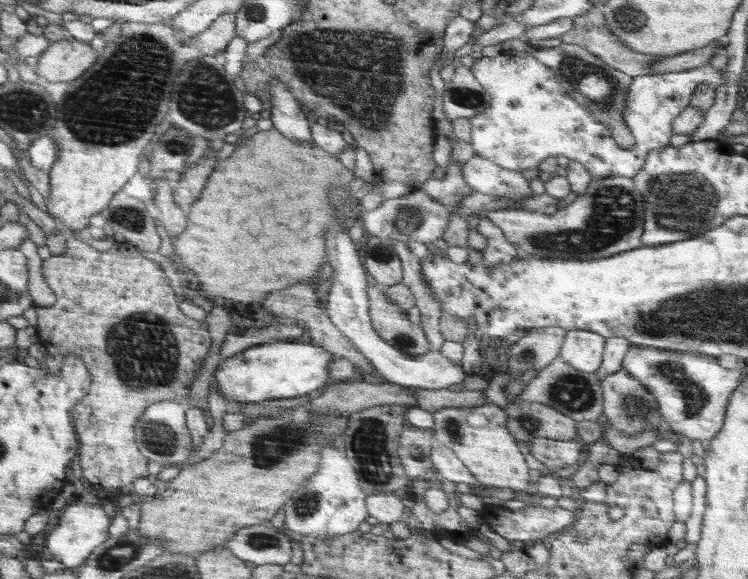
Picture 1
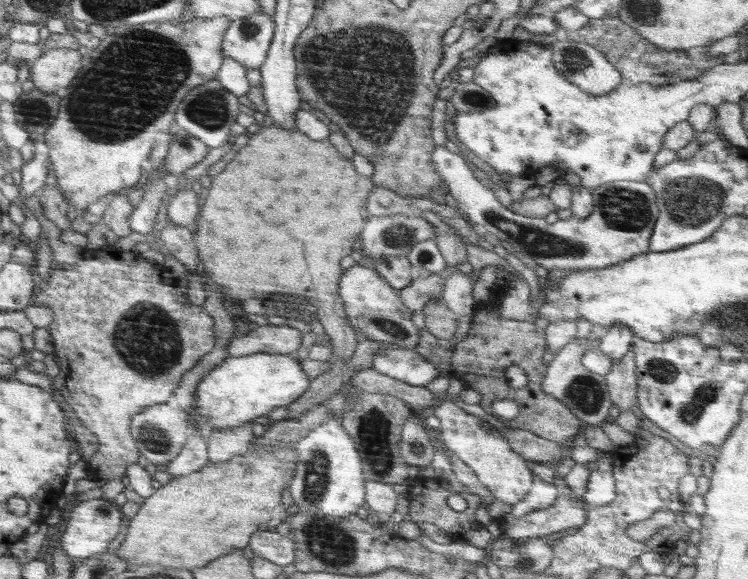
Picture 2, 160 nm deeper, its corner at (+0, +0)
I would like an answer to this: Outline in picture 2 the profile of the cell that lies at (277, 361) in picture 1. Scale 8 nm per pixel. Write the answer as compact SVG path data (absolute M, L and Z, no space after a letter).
M258 353L242 357L229 357L211 370L199 383L189 414L199 422L200 429L206 428L212 433L214 428L236 428L247 422L253 422L260 416L267 416L278 406L287 406L300 398L312 384L312 380L302 370L301 362L293 354L274 355L273 353Z

